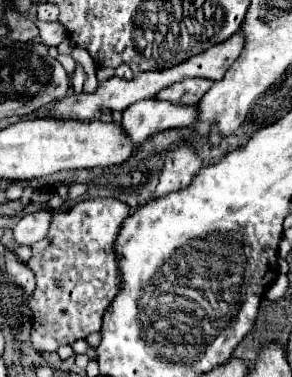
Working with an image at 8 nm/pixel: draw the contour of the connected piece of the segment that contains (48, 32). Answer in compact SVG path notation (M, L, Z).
M34 19L34 23L36 23L36 27L40 29L40 39L42 39L42 43L46 43L46 45L58 47L60 41L66 37L66 29L64 29L64 25L60 25L58 21L56 21L56 23L44 23L44 21L40 21L40 19Z

